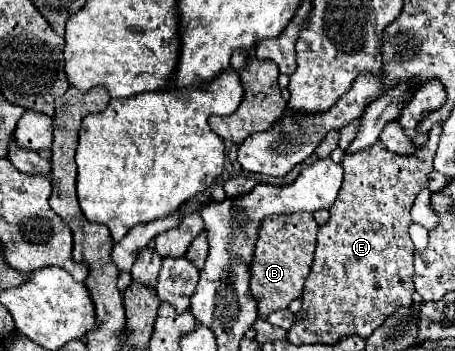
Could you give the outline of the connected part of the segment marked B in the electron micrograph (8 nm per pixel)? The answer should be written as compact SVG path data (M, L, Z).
M296 212L290 216L270 216L260 226L250 280L250 290L254 300L258 302L260 318L266 318L276 310L286 310L294 298L300 298L304 282L312 268L316 234L318 224L310 212Z

